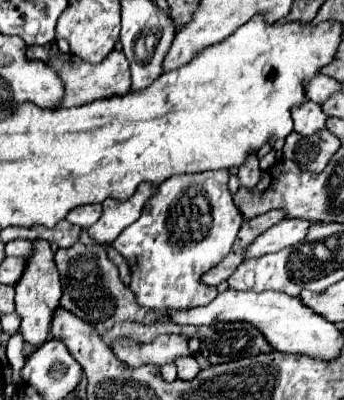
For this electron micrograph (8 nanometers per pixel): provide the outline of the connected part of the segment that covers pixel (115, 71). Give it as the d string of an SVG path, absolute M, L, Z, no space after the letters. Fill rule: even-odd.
M29 45L27 57L45 61L47 65L49 65L49 57L51 57L51 67L55 73L59 73L59 77L65 85L63 99L59 101L61 107L85 105L85 103L91 103L91 101L101 99L101 97L113 97L113 95L127 93L131 89L131 75L129 75L129 67L127 67L127 59L125 59L123 51L111 51L105 57L105 61L101 61L97 65L81 61L81 57L71 57L71 55L63 55L63 53L51 53L49 55L49 45Z

